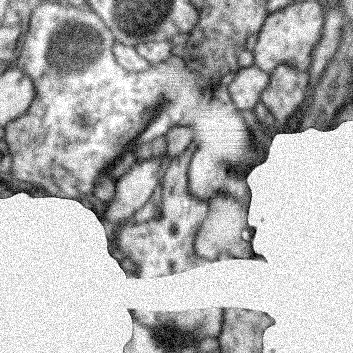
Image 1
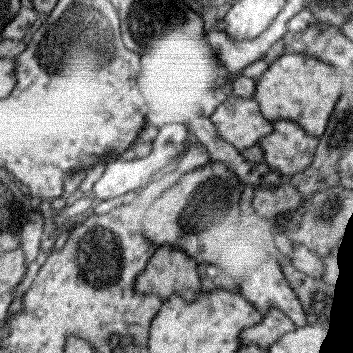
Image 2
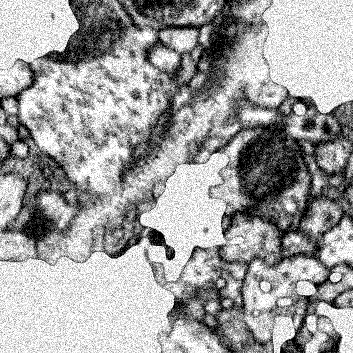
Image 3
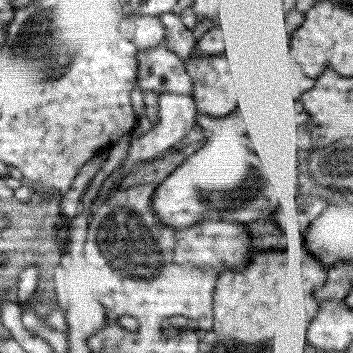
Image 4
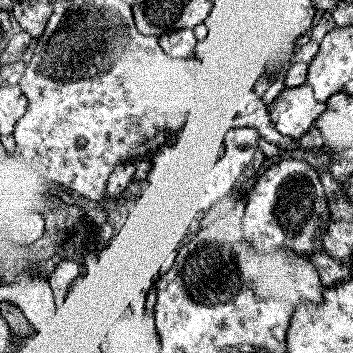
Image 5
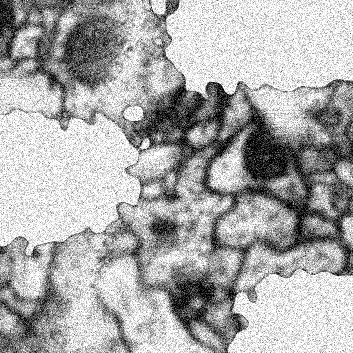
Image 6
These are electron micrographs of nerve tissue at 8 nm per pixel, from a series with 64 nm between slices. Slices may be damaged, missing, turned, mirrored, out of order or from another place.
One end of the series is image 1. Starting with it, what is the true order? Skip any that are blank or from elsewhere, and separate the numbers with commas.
1, 6, 3, 2, 5, 4

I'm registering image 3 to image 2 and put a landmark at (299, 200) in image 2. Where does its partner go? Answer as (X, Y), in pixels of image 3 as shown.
(352, 139)

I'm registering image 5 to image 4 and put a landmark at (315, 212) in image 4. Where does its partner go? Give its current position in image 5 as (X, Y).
(350, 242)

